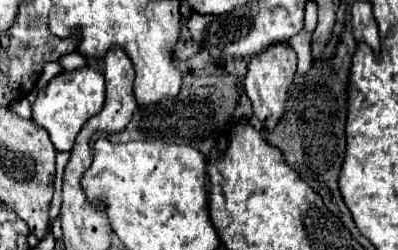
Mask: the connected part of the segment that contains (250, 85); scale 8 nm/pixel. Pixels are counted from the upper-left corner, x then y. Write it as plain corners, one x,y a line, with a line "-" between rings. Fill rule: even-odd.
285,43
275,45
275,49
267,49
267,53
261,53
259,57
251,57
243,85
245,85
247,97
253,105
253,119
257,119
257,123
263,129
273,131
277,127
277,123
281,121
281,117
285,113
285,103
287,103
287,95
289,95
289,87
293,83
295,71
297,71
295,51

